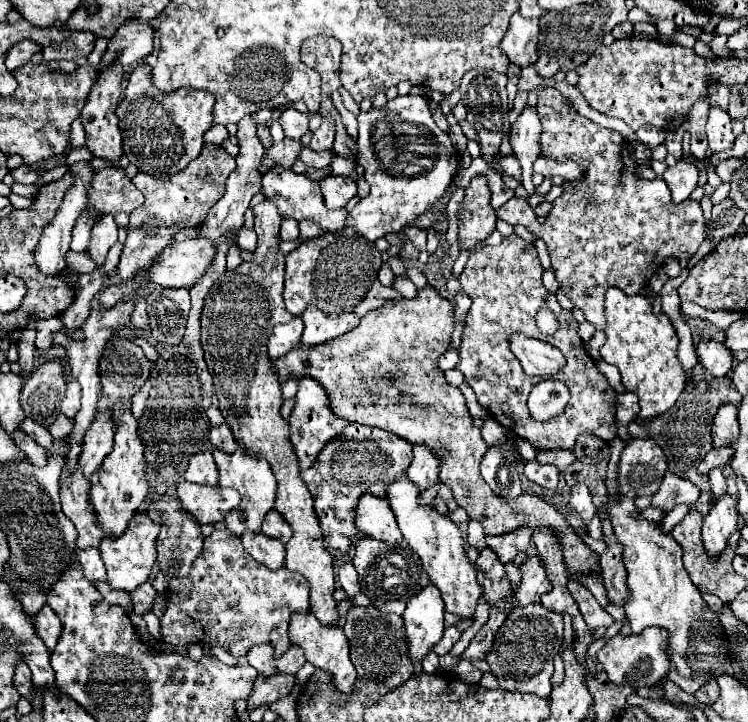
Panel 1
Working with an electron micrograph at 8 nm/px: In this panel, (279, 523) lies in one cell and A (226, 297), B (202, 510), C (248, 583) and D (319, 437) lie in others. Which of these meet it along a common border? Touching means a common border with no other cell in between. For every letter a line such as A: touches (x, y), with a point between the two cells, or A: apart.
A: touches (287, 522)
B: apart
C: apart
D: apart

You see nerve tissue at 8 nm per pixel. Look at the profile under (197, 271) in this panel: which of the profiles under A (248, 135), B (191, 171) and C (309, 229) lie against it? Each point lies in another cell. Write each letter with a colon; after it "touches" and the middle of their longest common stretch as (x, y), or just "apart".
A: touches (209, 238)
B: touches (160, 251)
C: apart

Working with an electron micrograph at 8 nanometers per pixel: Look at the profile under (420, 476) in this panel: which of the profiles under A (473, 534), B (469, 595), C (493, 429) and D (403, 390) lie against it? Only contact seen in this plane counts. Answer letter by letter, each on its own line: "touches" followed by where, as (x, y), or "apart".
A: apart
B: touches (413, 481)
C: apart
D: touches (434, 451)

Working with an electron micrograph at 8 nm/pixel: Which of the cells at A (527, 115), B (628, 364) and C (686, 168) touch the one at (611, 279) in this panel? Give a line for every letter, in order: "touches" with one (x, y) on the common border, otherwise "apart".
A: touches (541, 129)
B: touches (623, 292)
C: touches (671, 192)

